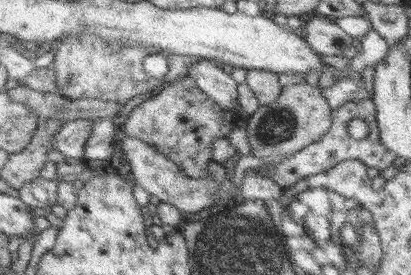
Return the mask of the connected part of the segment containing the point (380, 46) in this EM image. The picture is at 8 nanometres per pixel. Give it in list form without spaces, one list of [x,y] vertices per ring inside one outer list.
[[[372,26],[372,30],[366,34],[362,41],[362,50],[351,61],[350,68],[362,71],[366,67],[376,67],[381,61],[386,59],[386,56],[390,53],[390,42],[381,34],[376,31],[376,28]]]

